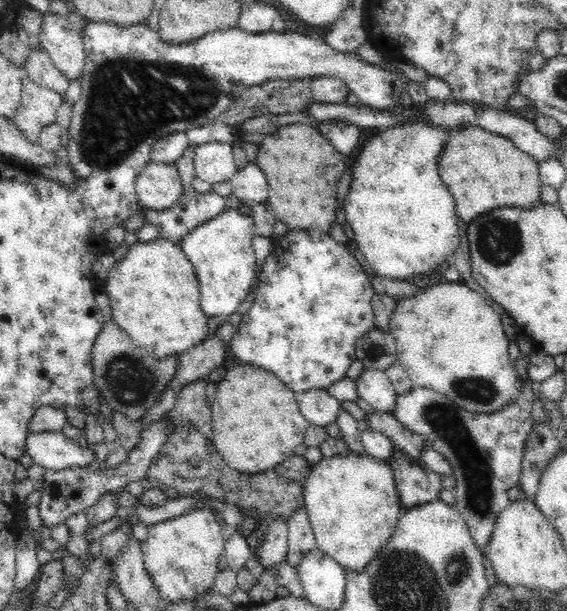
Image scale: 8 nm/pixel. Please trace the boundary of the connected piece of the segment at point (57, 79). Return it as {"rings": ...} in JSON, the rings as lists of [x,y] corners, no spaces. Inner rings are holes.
{"rings":[[[41,43],[40,48],[30,50],[30,56],[28,56],[28,60],[24,62],[24,66],[21,68],[23,69],[24,77],[28,77],[36,84],[64,96],[70,80],[64,76],[64,73],[59,68],[56,68]]]}

